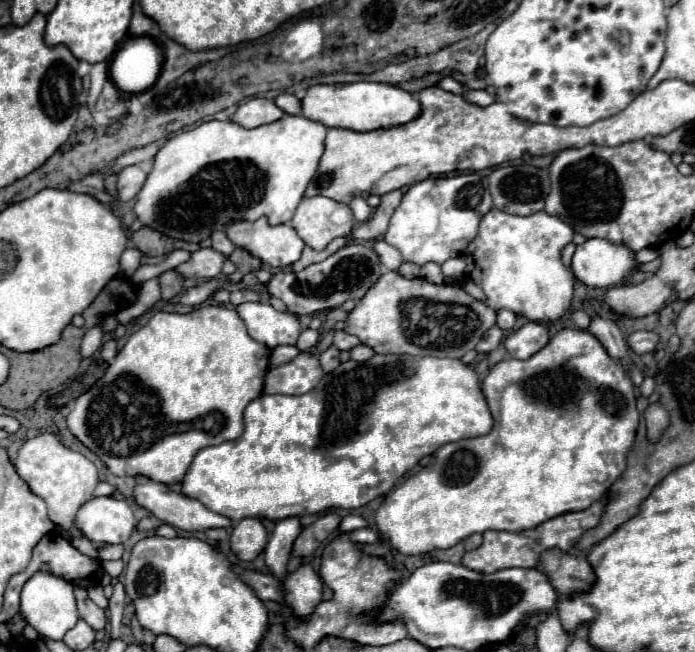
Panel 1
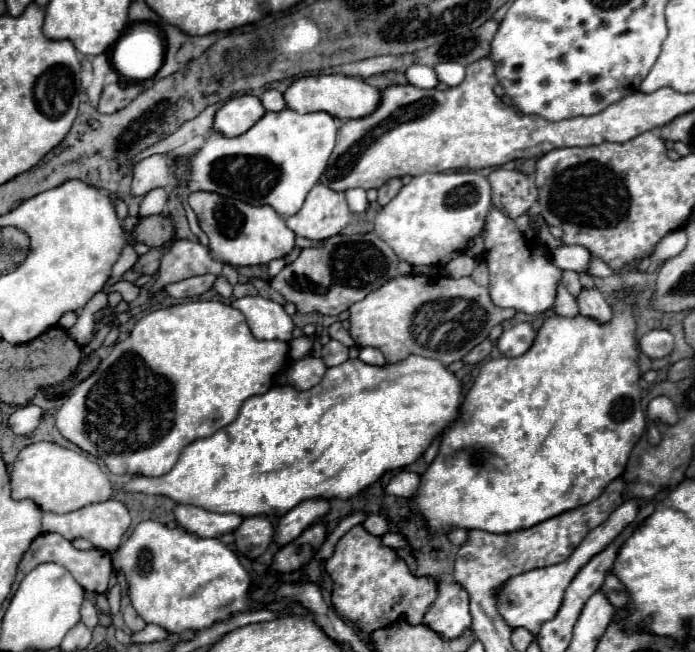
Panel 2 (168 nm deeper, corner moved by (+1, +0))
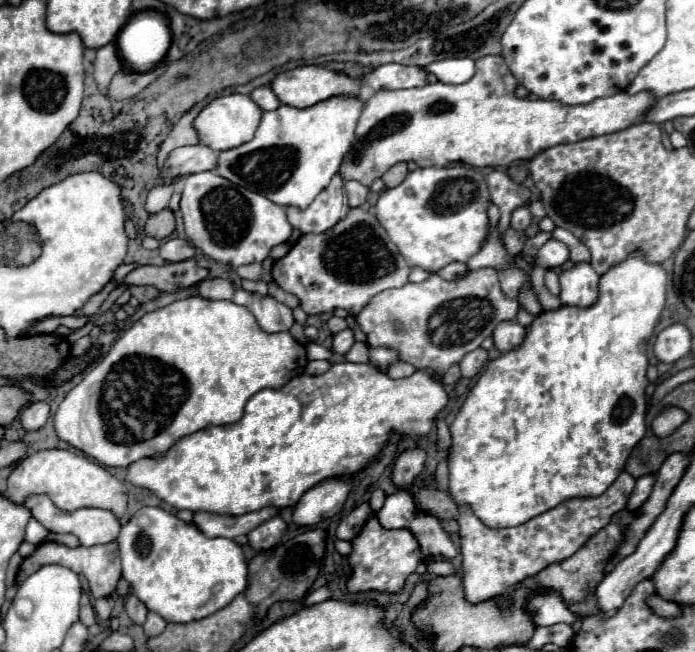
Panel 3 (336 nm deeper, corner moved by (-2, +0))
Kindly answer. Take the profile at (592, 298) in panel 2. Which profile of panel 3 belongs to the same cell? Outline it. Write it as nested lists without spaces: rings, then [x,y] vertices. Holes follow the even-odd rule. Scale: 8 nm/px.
[[[578,262],[560,274],[560,300],[568,306],[592,306],[598,300],[600,276],[588,262]]]

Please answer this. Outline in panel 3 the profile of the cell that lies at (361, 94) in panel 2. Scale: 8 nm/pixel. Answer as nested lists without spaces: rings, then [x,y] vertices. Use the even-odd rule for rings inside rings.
[[[296,66],[292,70],[280,72],[270,88],[282,104],[294,108],[308,108],[328,96],[346,94],[360,96],[360,84],[342,72],[332,72],[326,66]]]

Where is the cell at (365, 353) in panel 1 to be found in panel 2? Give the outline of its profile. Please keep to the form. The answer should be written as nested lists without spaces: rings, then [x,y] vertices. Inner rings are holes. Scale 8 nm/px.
[[[361,348],[359,350],[359,360],[365,364],[375,364],[375,366],[383,366],[385,358],[381,356],[381,352],[377,348]]]

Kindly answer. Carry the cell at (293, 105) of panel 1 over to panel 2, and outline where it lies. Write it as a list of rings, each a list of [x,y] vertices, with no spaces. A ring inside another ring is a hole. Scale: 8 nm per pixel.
[[[265,90],[261,102],[269,112],[279,112],[279,110],[283,110],[287,106],[285,98],[283,98],[283,94],[279,90]]]

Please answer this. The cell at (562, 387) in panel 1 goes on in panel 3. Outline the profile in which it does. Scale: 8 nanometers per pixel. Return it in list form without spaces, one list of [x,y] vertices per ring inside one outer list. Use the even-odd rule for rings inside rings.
[[[634,250],[626,260],[612,266],[608,272],[604,272],[600,276],[600,284],[598,284],[600,296],[598,296],[596,304],[592,304],[588,308],[560,306],[556,312],[554,310],[540,312],[534,318],[528,336],[524,338],[524,342],[518,348],[488,362],[488,366],[480,374],[476,386],[470,390],[464,406],[460,408],[456,420],[450,424],[450,434],[452,434],[450,494],[452,494],[454,502],[468,504],[474,510],[474,514],[490,528],[508,528],[508,526],[520,526],[520,524],[528,522],[530,518],[538,516],[540,512],[546,512],[548,508],[554,508],[556,504],[560,504],[568,498],[604,494],[604,490],[624,470],[626,458],[630,456],[632,448],[640,442],[640,438],[646,432],[646,424],[644,424],[644,412],[646,412],[644,390],[648,386],[646,344],[648,344],[648,338],[654,334],[654,326],[656,326],[656,322],[664,310],[664,304],[666,304],[666,280],[668,280],[668,274],[660,264],[648,262],[644,258],[642,250]]]

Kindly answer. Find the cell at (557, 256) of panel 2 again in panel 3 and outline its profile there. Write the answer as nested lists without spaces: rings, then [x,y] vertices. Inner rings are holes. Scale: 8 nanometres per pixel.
[[[550,238],[550,240],[538,250],[536,264],[542,266],[542,268],[558,268],[558,266],[562,266],[568,258],[570,258],[570,252],[568,252],[566,244]]]

